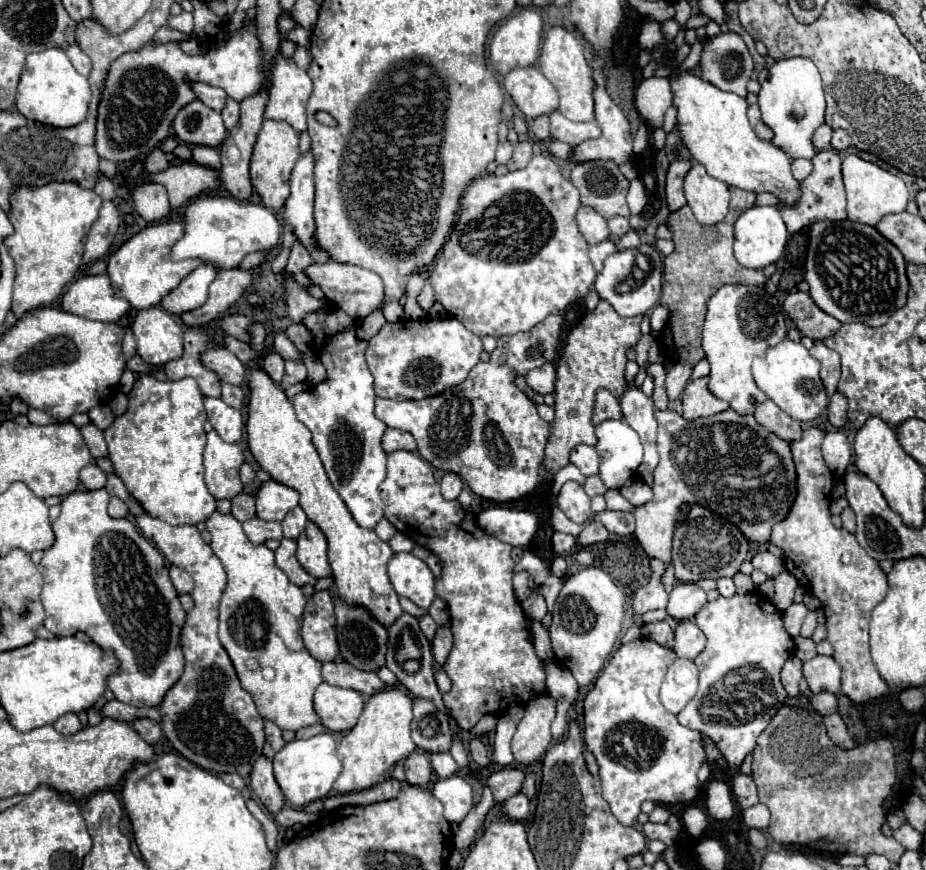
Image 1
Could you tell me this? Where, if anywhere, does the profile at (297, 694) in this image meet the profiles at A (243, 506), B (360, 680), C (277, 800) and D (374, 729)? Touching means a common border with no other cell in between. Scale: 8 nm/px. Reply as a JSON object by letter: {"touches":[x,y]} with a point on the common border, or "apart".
{"A":{"touches":[235,518]},"B":{"touches":[321,672]},"C":"apart","D":"apart"}

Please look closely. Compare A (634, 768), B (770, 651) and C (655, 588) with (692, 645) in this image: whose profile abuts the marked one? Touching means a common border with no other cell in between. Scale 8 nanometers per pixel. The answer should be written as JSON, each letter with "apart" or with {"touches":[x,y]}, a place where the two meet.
{"A":{"touches":[674,652]},"B":{"touches":[704,638]},"C":"apart"}

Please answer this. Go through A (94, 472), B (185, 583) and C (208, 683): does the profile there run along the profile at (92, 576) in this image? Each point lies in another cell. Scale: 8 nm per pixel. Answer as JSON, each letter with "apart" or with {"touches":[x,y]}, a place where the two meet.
{"A":{"touches":[92,489]},"B":{"touches":[171,580]},"C":{"touches":[183,659]}}

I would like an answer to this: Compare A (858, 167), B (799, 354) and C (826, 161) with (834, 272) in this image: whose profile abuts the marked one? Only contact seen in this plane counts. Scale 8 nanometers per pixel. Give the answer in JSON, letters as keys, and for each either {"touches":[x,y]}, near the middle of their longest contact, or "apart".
{"A":{"touches":[861,222]},"B":"apart","C":{"touches":[826,219]}}

